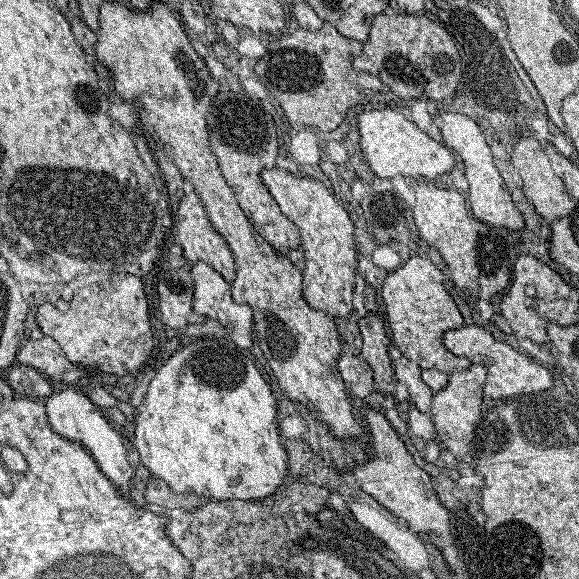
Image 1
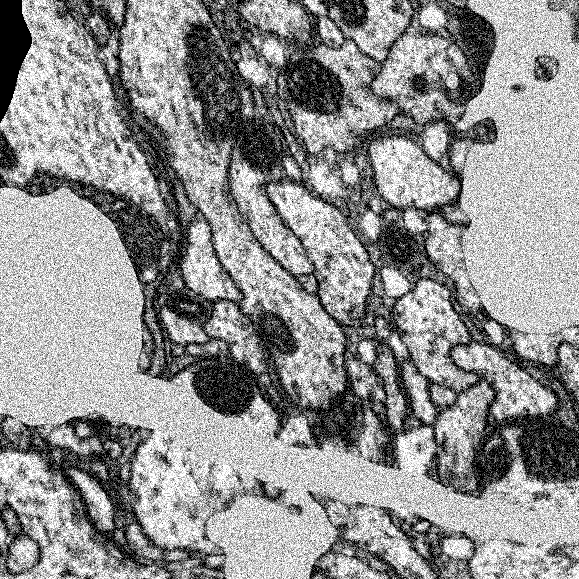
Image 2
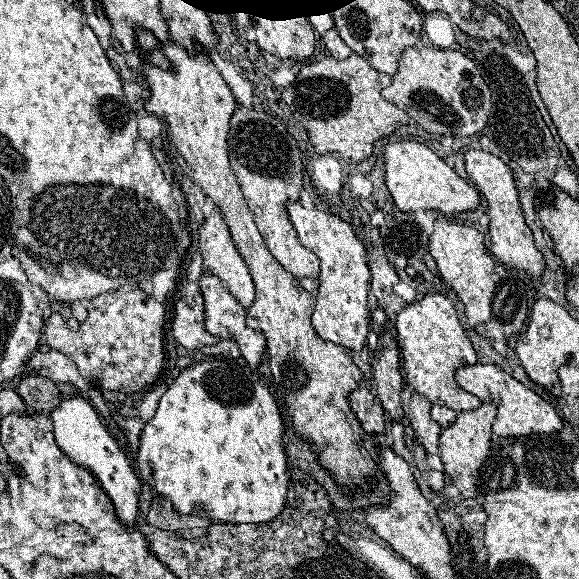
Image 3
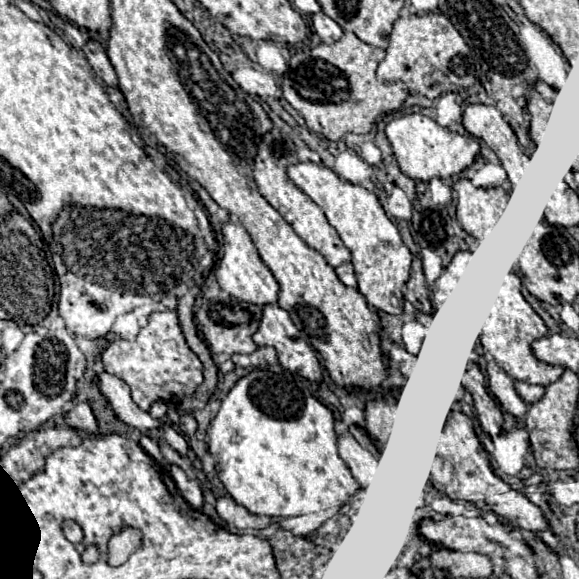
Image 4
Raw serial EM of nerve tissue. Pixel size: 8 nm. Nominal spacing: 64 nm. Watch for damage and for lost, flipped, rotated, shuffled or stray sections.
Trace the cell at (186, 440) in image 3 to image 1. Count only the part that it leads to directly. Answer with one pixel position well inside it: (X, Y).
(208, 425)

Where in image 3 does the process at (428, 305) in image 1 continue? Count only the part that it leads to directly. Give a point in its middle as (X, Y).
(434, 346)

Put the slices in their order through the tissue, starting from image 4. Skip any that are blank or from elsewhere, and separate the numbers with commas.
4, 2, 1, 3

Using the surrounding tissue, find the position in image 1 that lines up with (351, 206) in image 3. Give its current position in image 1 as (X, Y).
(331, 177)

